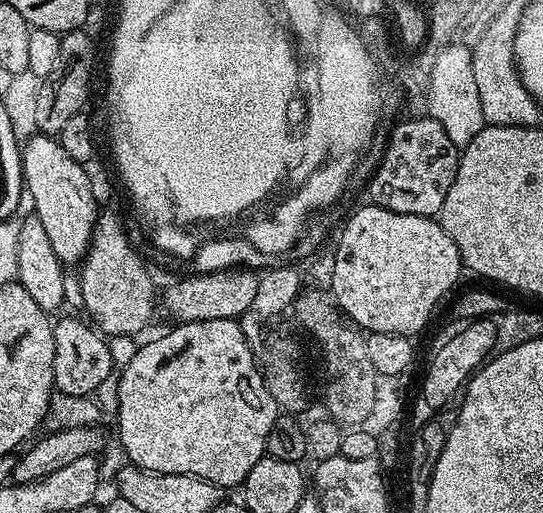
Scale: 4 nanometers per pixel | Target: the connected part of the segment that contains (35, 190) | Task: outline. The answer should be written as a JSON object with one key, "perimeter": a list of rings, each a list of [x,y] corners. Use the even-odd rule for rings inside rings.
{"perimeter":[[[34,134],[21,148],[22,173],[24,191],[27,196],[34,198],[33,214],[37,215],[48,238],[52,241],[52,250],[63,265],[81,264],[86,257],[86,250],[90,247],[90,238],[94,232],[94,222],[98,220],[100,207],[94,204],[94,187],[86,176],[87,168],[81,163],[72,161],[68,153],[64,153],[61,143],[52,135]]]}

